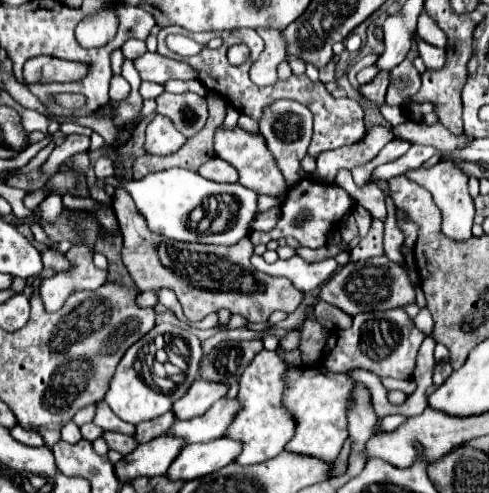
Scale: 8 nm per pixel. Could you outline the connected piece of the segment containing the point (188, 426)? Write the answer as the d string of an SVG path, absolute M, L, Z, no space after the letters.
M222 398L212 404L212 408L198 418L192 420L176 420L176 424L168 430L168 434L180 436L186 440L186 444L194 442L210 442L216 438L222 438L234 420L234 414L242 408L242 404L234 398Z

